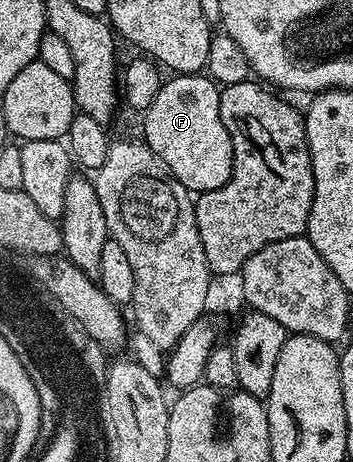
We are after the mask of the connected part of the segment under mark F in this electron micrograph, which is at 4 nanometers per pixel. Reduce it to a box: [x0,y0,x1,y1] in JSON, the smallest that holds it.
[141,73,234,194]

